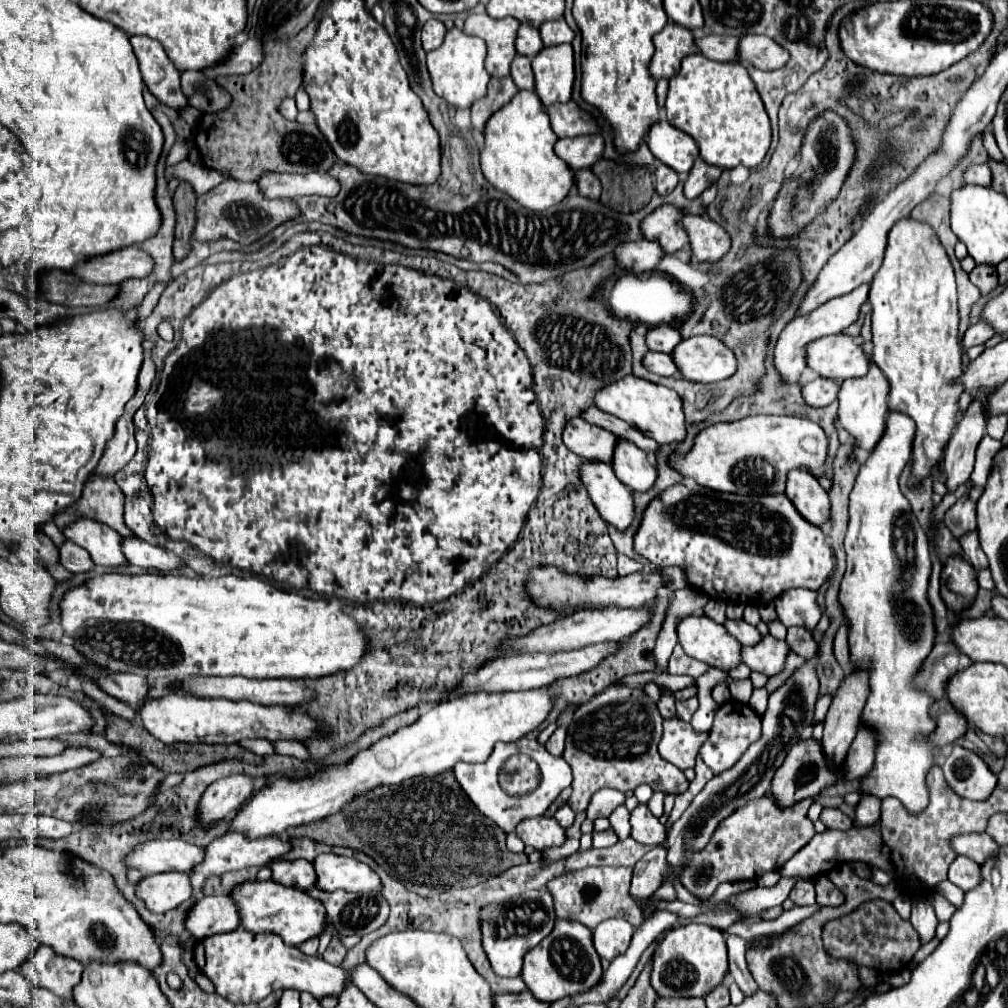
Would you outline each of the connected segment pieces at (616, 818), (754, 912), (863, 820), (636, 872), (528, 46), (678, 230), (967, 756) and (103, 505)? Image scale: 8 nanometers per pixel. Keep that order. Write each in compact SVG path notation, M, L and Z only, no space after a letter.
M625 805L617 807L617 811L613 811L613 815L609 817L609 821L611 821L611 827L613 827L613 831L617 833L617 837L619 837L621 841L629 837L631 825L629 825L629 811L627 811Z
M779 879L779 883L775 887L769 887L769 889L767 887L755 887L747 893L733 895L727 905L739 913L745 913L747 917L757 917L761 911L781 905L787 899L793 885L795 885L795 881L781 881Z
M863 797L857 805L853 825L855 827L871 827L879 821L879 817L881 817L881 801L877 801L875 797Z
M653 847L649 853L645 853L641 861L637 861L633 869L629 897L637 903L647 899L649 893L653 893L653 889L659 889L665 877L673 877L673 881L677 881L669 865L665 865L665 847Z
M521 25L517 31L517 39L515 39L515 47L519 55L527 55L527 57L535 57L541 49L541 37L539 31L533 29L533 25Z
M663 203L649 217L645 217L643 225L645 239L659 241L667 253L683 249L685 245L689 245L689 237L685 229L679 225L683 217L685 217L683 209L677 209L671 203Z
M955 745L953 753L945 759L943 773L951 789L971 801L985 801L997 785L997 777L987 763L975 751L959 745Z
M89 477L81 499L55 517L55 525L63 531L77 519L93 519L115 529L121 537L133 537L123 523L123 493L109 477Z

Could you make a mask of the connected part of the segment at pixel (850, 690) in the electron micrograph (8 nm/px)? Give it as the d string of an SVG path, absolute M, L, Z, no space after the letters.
M845 677L823 723L821 749L827 765L833 769L845 763L849 745L859 731L861 705L865 705L865 677Z

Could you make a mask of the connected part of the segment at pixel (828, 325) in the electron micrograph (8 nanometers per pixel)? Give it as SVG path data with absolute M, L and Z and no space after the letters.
M859 285L857 289L853 289L851 293L845 293L841 297L835 297L823 305L819 305L815 311L811 311L809 315L805 317L797 317L795 321L791 321L785 331L781 333L779 341L777 341L777 349L775 349L775 367L779 369L783 381L787 383L793 383L793 381L799 381L801 373L805 371L807 367L807 355L805 355L805 347L807 343L823 337L823 335L833 335L833 333L841 333L843 329L847 329L851 323L857 321L859 317L859 311L861 307L865 305L867 301L867 295L869 295L869 285Z

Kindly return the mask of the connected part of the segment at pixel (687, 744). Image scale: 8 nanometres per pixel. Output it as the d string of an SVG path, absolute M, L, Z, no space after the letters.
M667 719L659 743L659 755L685 771L689 767L695 767L695 757L705 739L707 733L697 733L689 723L681 719Z

